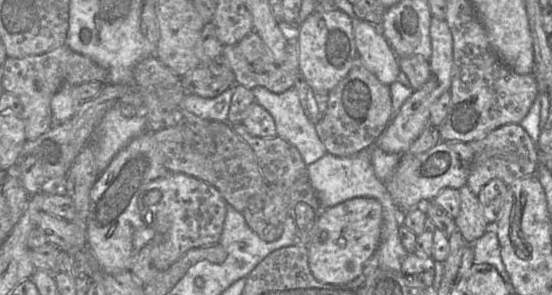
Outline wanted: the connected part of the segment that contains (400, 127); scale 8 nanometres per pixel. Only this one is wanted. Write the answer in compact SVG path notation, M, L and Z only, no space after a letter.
M432 16L430 38L432 54L428 59L428 62L430 65L431 76L420 88L413 90L412 94L402 104L384 132L376 140L375 146L386 152L397 154L407 152L411 144L418 138L425 127L430 125L429 117L432 104L443 93L449 92L453 66L453 38L448 24L444 20L438 20Z

